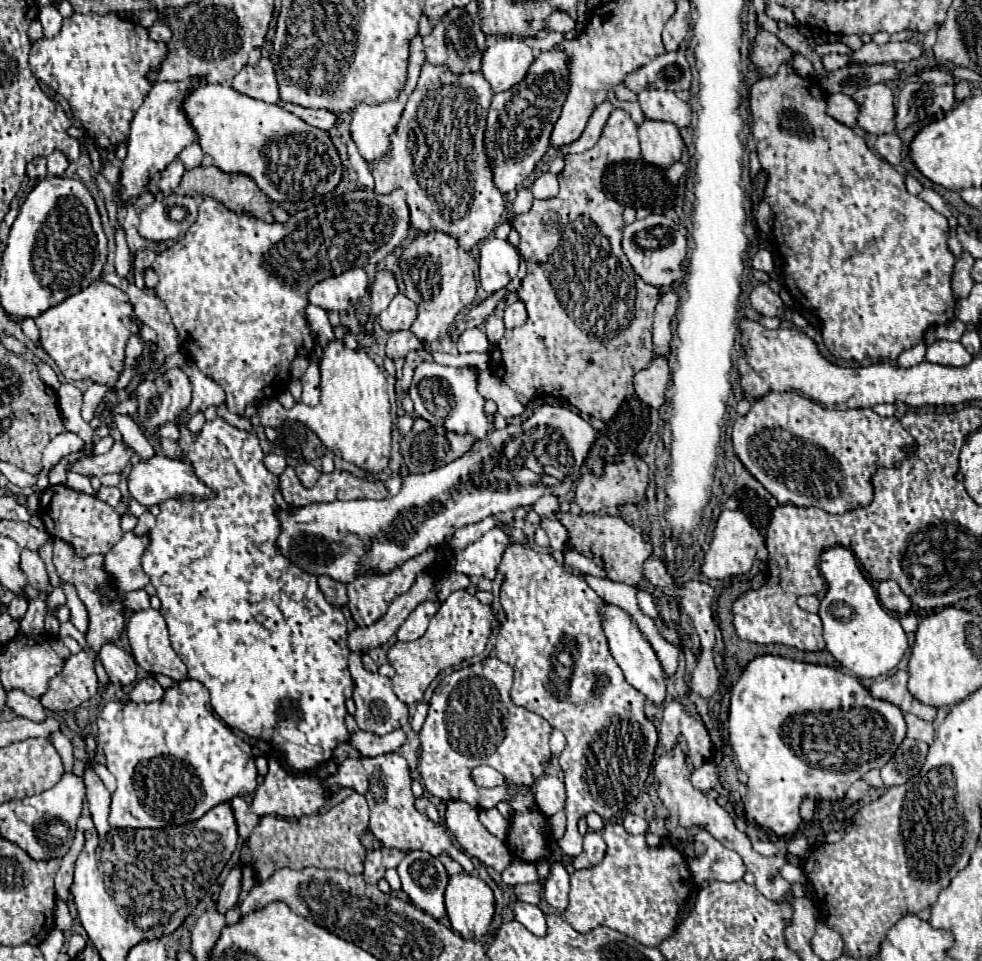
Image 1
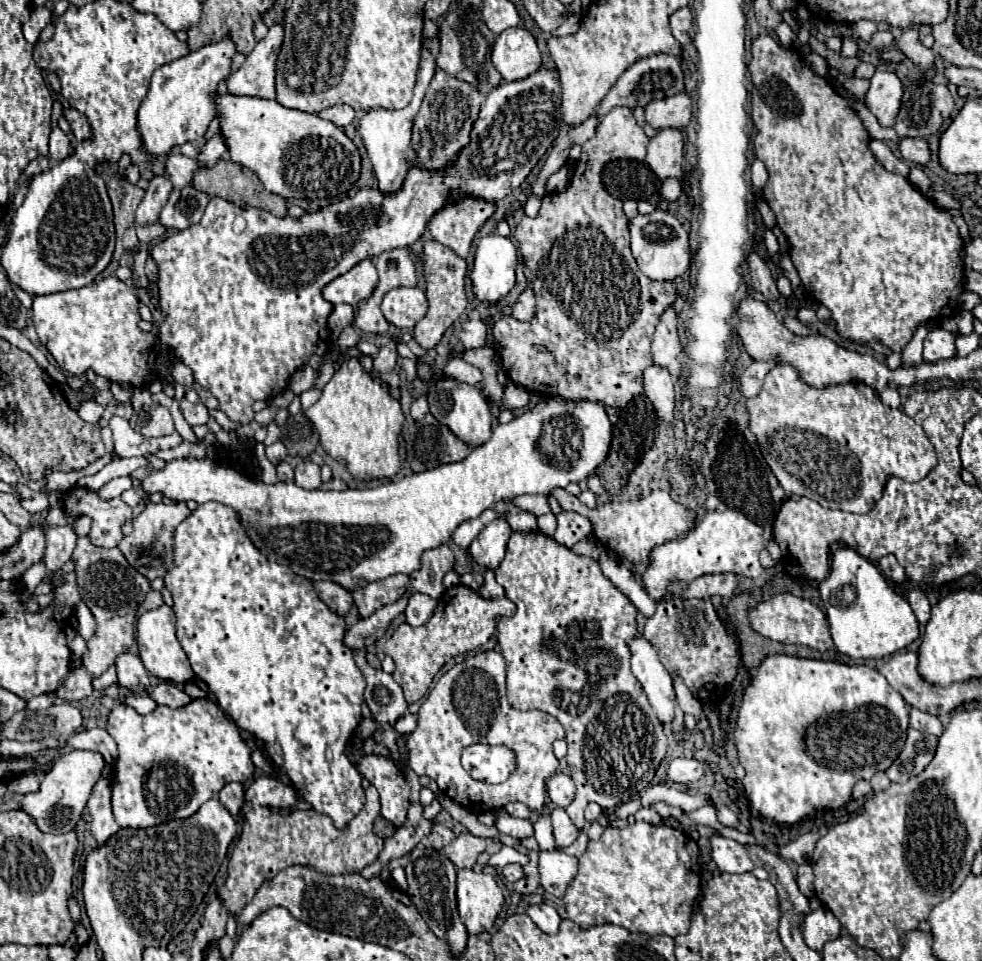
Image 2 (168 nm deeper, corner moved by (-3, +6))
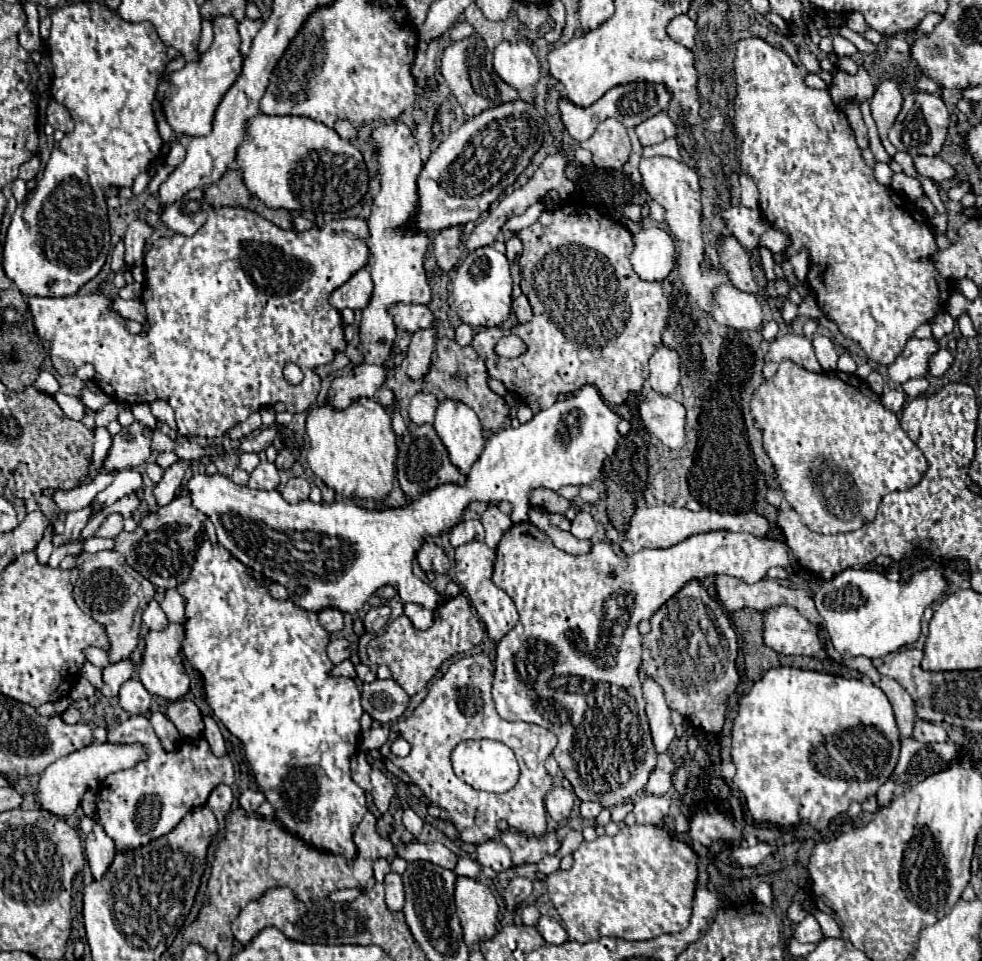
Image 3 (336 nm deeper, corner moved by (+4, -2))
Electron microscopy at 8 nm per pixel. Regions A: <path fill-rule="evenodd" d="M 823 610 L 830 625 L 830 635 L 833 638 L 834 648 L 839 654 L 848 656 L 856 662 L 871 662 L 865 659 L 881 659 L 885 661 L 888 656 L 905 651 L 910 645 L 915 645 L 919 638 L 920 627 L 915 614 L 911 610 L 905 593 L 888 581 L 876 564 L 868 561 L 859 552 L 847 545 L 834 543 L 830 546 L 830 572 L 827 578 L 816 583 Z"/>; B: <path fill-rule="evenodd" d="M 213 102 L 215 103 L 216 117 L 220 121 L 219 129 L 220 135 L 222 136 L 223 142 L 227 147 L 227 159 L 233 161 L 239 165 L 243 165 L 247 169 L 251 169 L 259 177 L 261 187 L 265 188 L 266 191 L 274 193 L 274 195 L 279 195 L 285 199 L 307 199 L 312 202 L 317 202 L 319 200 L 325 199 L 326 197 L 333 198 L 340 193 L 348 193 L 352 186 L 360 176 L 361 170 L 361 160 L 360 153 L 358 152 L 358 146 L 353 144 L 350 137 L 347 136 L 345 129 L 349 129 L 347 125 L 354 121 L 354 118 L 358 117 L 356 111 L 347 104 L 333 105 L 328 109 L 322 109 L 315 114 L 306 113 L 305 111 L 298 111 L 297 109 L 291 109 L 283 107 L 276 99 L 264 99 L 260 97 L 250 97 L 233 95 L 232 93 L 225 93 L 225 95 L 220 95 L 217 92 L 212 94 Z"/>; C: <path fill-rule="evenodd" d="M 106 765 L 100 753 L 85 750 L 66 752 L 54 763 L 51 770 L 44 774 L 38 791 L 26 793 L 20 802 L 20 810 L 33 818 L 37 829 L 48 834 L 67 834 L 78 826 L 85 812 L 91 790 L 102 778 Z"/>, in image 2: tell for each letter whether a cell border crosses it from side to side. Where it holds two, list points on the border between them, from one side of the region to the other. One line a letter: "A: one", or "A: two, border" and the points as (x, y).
A: one
B: two, border (313, 114), (330, 120), (344, 129)
C: one

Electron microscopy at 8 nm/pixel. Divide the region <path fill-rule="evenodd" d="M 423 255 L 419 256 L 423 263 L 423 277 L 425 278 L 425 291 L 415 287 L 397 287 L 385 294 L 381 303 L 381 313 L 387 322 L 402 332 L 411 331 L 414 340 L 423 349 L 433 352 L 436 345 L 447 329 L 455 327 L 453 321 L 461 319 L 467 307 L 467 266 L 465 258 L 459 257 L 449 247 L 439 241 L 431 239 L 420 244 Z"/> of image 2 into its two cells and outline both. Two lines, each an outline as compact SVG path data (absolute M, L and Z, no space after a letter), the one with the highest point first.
M431 239L420 244L423 248L423 255L419 256L423 263L423 277L425 278L425 297L427 299L427 314L415 324L411 333L414 340L419 343L423 349L433 352L436 345L447 329L455 327L453 321L459 317L461 319L463 311L467 307L467 266L465 258L459 257L457 253L449 247L442 245L439 241Z
M403 286L386 293L380 308L387 322L404 332L427 314L428 304L424 291Z

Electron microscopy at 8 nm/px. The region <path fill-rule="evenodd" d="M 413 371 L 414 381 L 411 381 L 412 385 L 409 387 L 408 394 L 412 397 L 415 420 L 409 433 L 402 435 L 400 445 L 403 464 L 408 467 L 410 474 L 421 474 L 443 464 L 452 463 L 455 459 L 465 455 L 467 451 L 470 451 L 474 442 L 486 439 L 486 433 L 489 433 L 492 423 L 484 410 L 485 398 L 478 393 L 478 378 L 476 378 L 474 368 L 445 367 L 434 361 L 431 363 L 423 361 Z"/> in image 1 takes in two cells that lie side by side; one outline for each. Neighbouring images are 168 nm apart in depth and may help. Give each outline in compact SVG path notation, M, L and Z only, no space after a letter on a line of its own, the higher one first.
M423 361L413 371L414 381L411 381L408 394L412 397L415 415L453 433L472 435L475 442L486 439L492 423L484 410L485 398L478 393L478 378L474 368L445 367L434 361Z
M414 415L414 418L412 429L406 435L402 435L400 443L404 459L403 464L408 467L410 474L421 474L443 466L443 464L452 463L452 461L470 451L472 444L475 442L475 437L472 437L472 435L453 433L444 429L444 427L432 425L417 415Z

